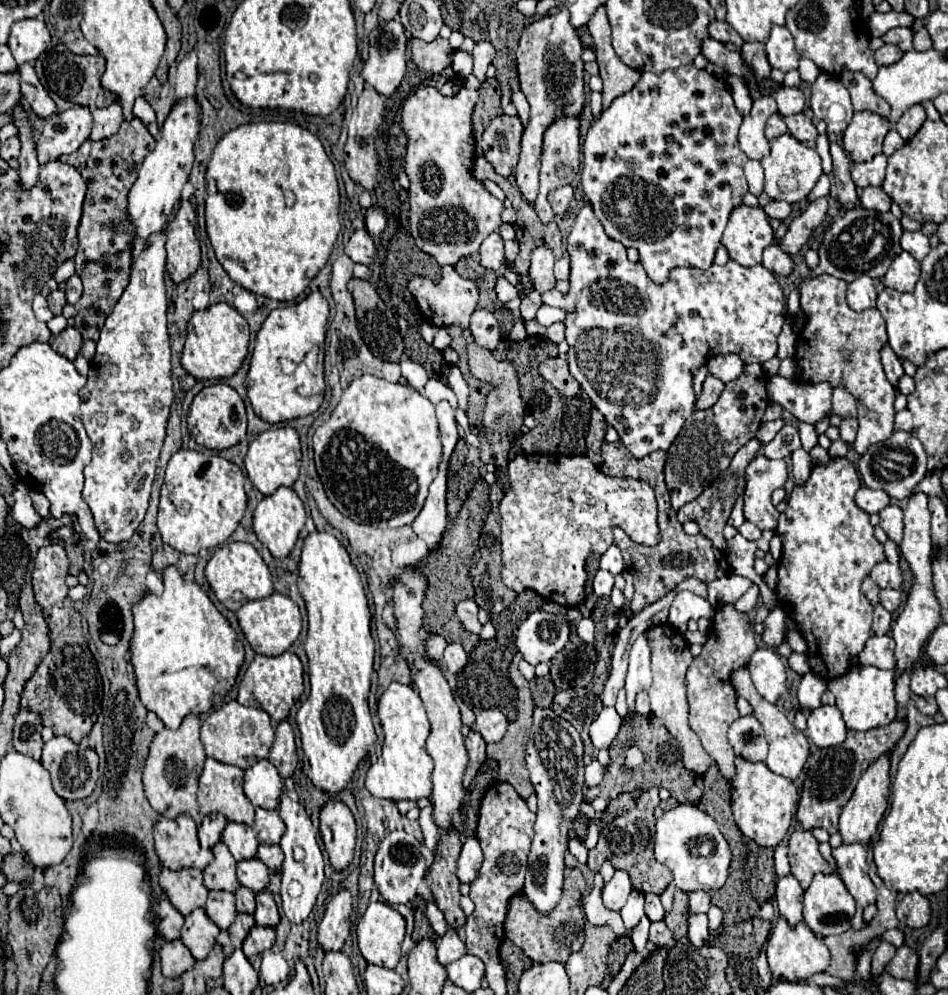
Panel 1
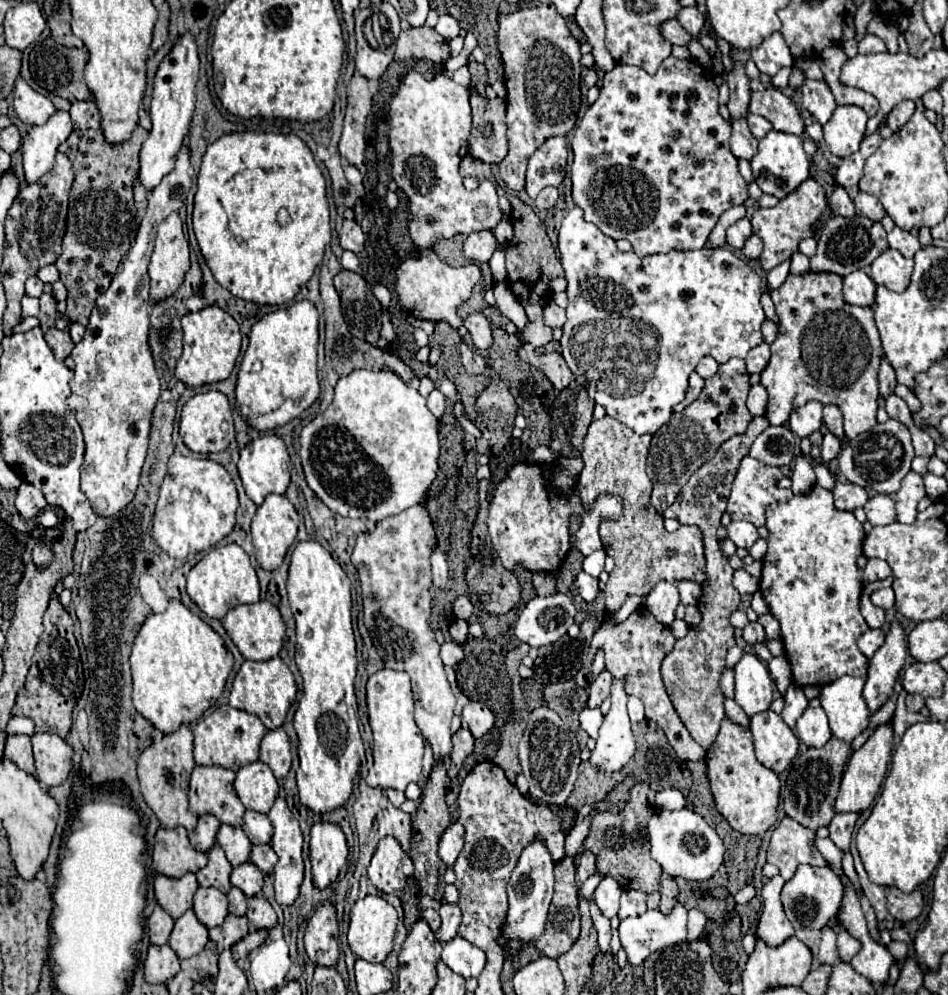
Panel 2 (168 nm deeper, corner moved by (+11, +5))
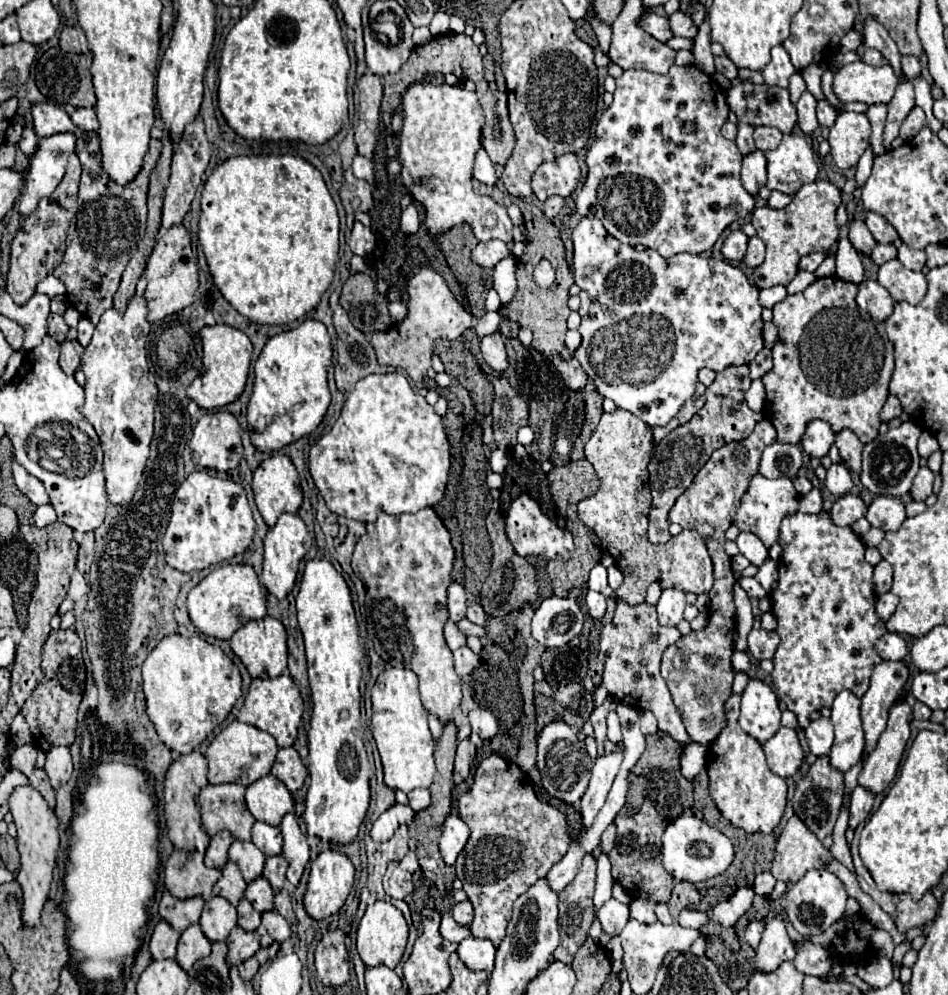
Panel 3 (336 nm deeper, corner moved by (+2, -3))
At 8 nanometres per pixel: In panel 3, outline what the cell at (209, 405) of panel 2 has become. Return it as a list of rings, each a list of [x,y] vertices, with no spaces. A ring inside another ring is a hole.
[[[228,412],[204,414],[190,440],[192,460],[216,472],[228,472],[242,460],[242,438],[240,424]]]

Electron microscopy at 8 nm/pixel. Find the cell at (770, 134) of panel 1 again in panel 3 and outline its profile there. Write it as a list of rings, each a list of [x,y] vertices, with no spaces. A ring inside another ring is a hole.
[[[756,126],[756,128],[754,128],[754,142],[756,142],[756,148],[758,148],[760,152],[778,148],[782,136],[784,136],[784,134],[782,134],[778,128],[770,128],[770,126]]]

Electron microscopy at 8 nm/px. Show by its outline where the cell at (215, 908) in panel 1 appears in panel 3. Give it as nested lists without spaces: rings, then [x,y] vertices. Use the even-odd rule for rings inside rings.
[[[214,896],[204,904],[200,926],[210,942],[226,940],[236,926],[236,908],[226,898]]]

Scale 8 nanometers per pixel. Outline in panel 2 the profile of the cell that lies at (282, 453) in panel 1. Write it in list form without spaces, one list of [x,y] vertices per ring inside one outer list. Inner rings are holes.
[[[265,432],[263,436],[247,442],[239,454],[239,476],[243,480],[243,488],[247,496],[259,506],[267,494],[285,494],[289,486],[289,452],[281,436],[273,432]]]

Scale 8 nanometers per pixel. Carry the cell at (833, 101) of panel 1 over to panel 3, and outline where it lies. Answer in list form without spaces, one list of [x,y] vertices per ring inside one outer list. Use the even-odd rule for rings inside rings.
[[[820,100],[818,102],[818,108],[816,108],[816,114],[818,114],[818,124],[820,126],[826,126],[826,128],[832,128],[834,122],[836,122],[836,112],[834,108],[826,102],[826,100]]]

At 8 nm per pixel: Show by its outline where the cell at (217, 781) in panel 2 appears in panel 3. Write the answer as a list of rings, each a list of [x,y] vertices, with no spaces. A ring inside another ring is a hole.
[[[208,784],[200,792],[202,826],[208,836],[228,830],[236,840],[250,840],[254,816],[246,810],[246,788],[240,784]]]

